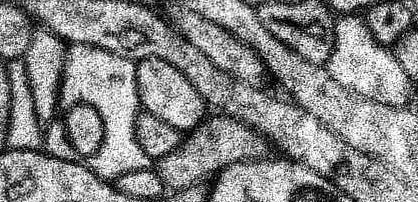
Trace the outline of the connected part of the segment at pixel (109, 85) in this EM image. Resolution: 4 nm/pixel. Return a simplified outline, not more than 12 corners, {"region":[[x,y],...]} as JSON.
{"region":[[97,46],[69,50],[62,111],[105,124],[91,168],[106,182],[148,170],[138,63]]}

